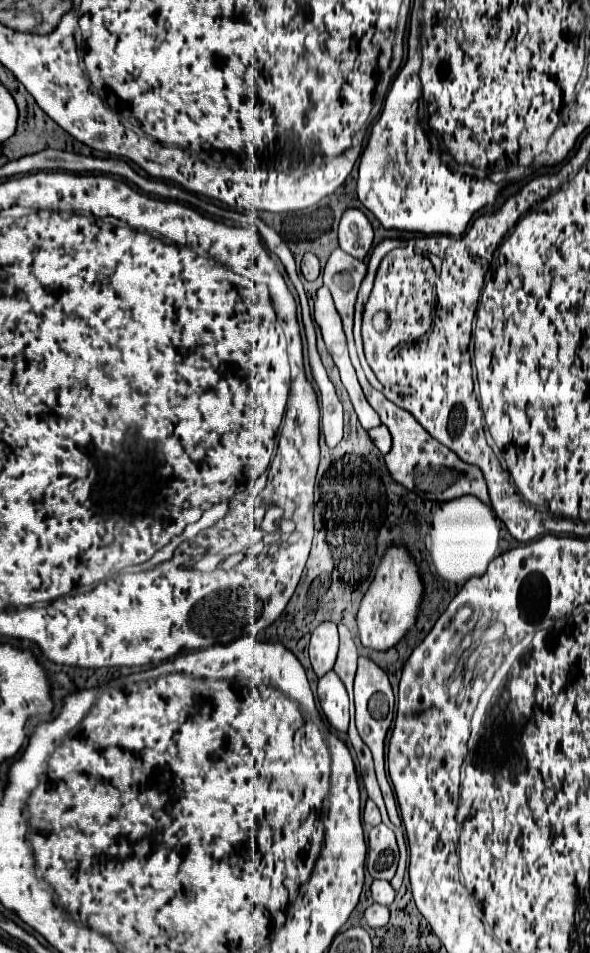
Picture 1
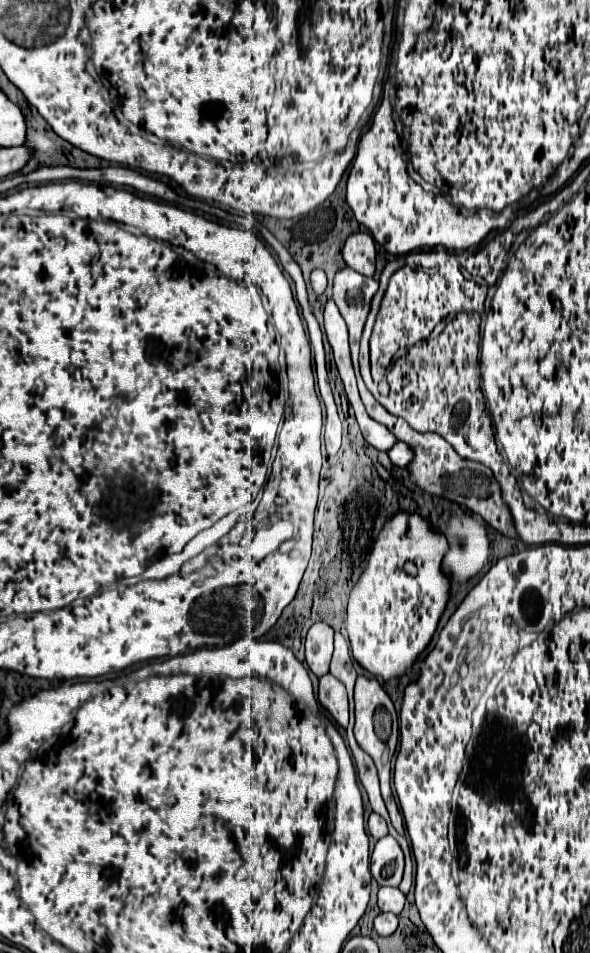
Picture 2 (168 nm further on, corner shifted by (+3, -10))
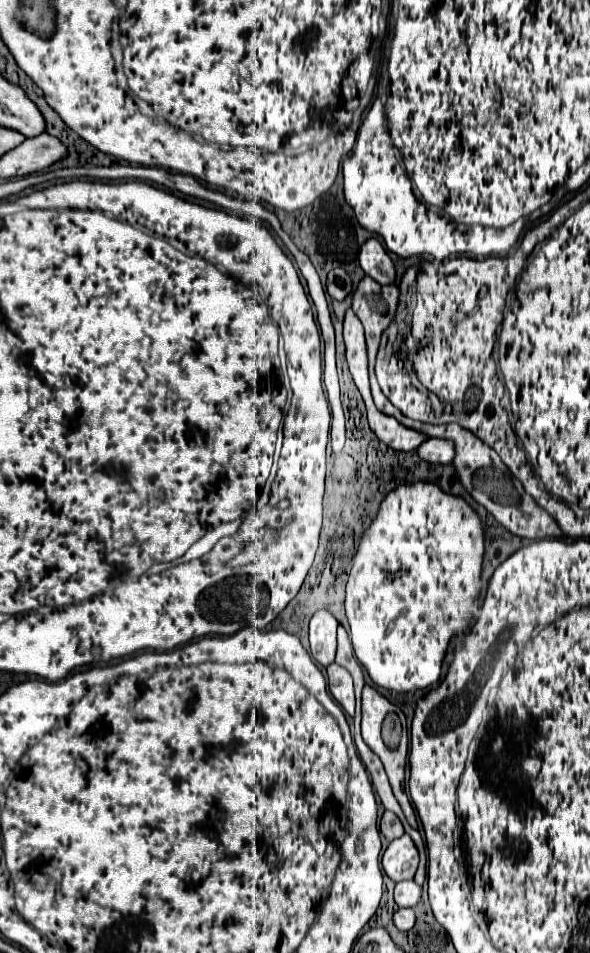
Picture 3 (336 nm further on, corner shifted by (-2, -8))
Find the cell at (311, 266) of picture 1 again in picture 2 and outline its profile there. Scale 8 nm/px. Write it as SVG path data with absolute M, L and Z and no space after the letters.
M314 270L310 274L310 286L316 294L322 294L326 290L326 284L328 284L328 280L326 280L326 274L322 270Z

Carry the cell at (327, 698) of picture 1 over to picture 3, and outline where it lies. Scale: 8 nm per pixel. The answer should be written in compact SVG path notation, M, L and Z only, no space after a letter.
M329 664L327 666L327 682L333 698L341 704L341 708L353 717L355 713L355 693L351 674L339 666L339 664Z

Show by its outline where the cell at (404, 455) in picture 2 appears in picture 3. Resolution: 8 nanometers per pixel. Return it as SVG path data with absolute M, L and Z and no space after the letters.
M429 438L427 442L423 442L417 454L427 462L451 464L455 458L455 444L453 440L447 440L447 438Z

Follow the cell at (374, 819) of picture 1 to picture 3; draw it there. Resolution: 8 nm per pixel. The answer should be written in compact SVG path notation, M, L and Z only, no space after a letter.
M389 810L381 818L381 832L383 832L383 836L387 840L395 840L395 838L399 838L399 836L405 834L401 820L393 812L389 812Z

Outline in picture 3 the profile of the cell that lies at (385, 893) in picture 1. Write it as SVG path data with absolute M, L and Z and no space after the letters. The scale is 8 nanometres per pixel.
M413 880L399 882L395 886L395 902L399 908L413 908L421 900L421 886Z

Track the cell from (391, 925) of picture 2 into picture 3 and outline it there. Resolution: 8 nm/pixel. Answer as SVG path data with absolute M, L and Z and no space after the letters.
M397 910L393 922L399 930L411 930L415 926L415 912L413 910Z

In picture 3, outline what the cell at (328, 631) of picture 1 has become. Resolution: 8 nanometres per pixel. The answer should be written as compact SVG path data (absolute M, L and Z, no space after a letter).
M317 610L309 622L309 642L311 656L321 664L329 666L335 660L335 634L339 622L327 610Z

